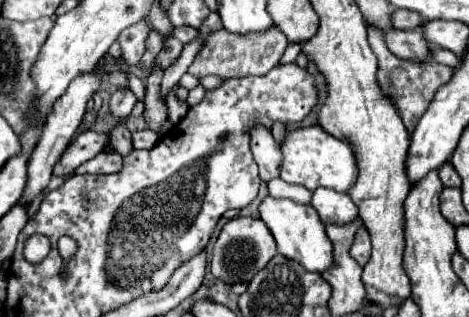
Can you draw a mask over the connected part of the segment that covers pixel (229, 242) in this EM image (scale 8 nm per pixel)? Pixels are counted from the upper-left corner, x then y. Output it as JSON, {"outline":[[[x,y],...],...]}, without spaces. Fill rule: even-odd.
{"outline":[[[233,218],[229,220],[213,248],[213,260],[211,260],[211,272],[215,278],[221,278],[227,284],[237,282],[249,282],[263,266],[277,254],[275,240],[271,238],[271,232],[267,230],[263,220],[255,218]]]}

